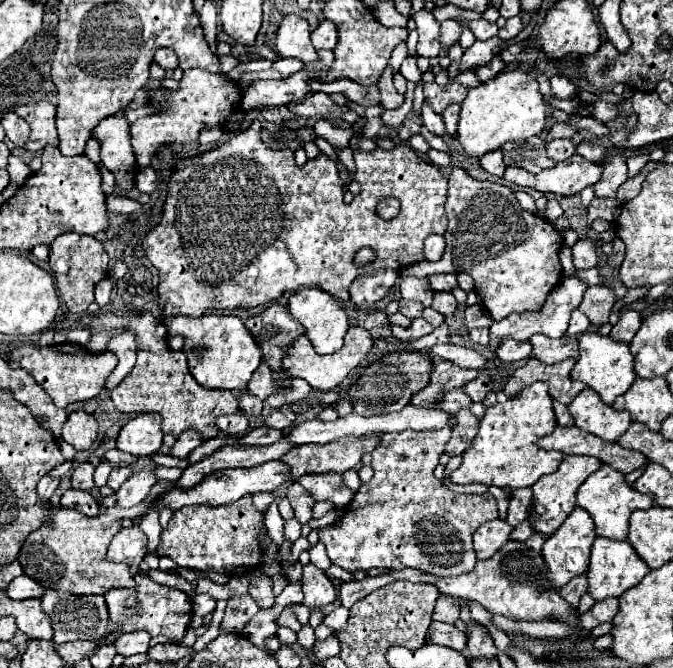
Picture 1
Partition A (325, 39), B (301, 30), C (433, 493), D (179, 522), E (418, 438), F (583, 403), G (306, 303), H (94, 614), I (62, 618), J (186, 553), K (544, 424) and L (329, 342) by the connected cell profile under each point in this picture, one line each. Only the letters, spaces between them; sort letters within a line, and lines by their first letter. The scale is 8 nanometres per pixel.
A
B
C E
D J
F
G L
H I
K

